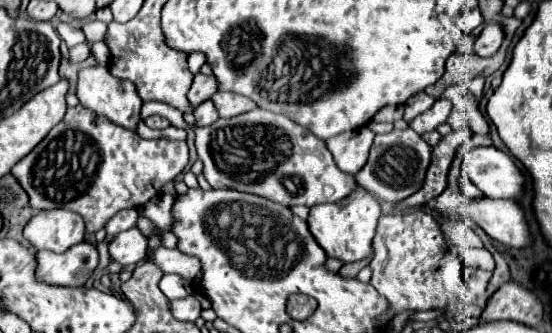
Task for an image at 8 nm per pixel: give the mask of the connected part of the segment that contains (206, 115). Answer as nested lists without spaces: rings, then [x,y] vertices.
[[[208,99],[208,101],[200,103],[200,107],[196,109],[194,117],[196,117],[196,125],[212,125],[214,121],[218,121],[220,115],[218,115],[218,109],[212,103],[212,99]]]

